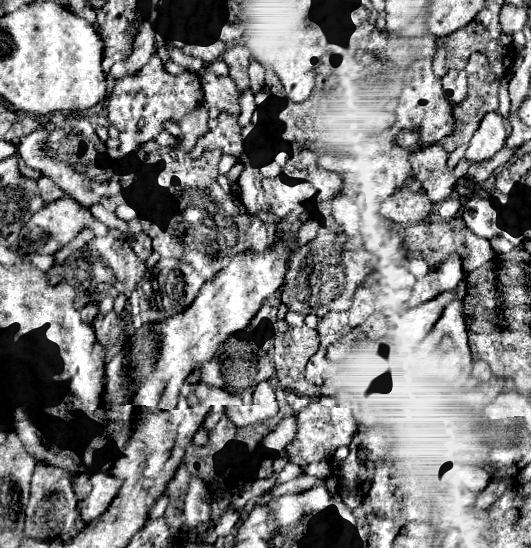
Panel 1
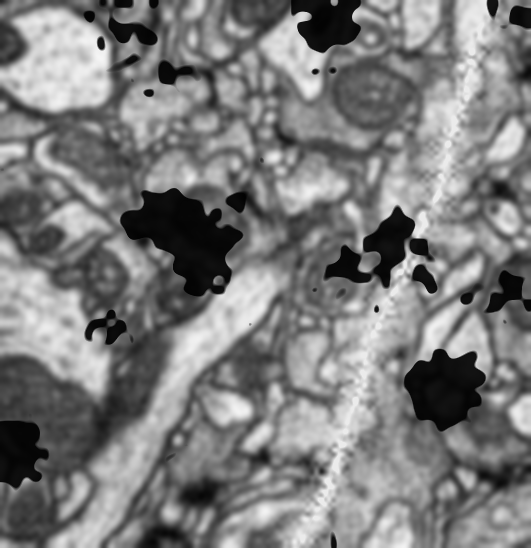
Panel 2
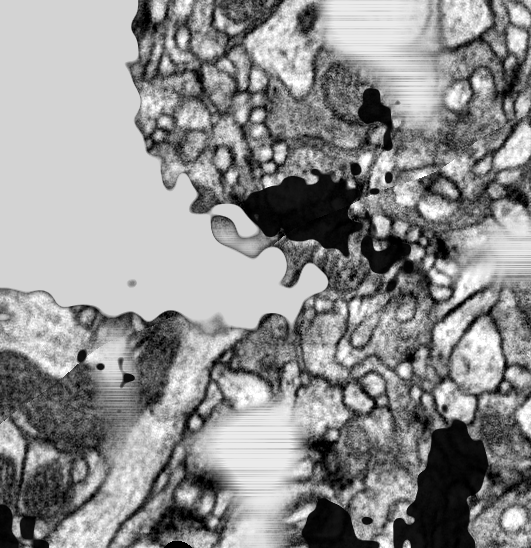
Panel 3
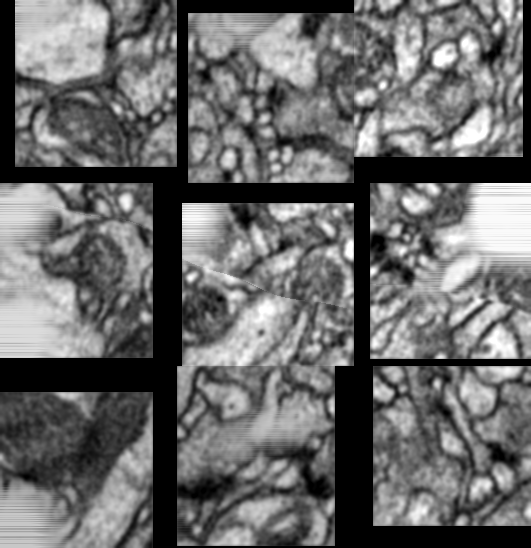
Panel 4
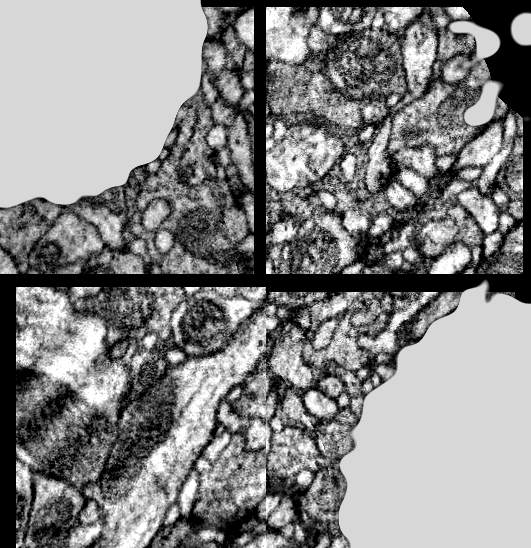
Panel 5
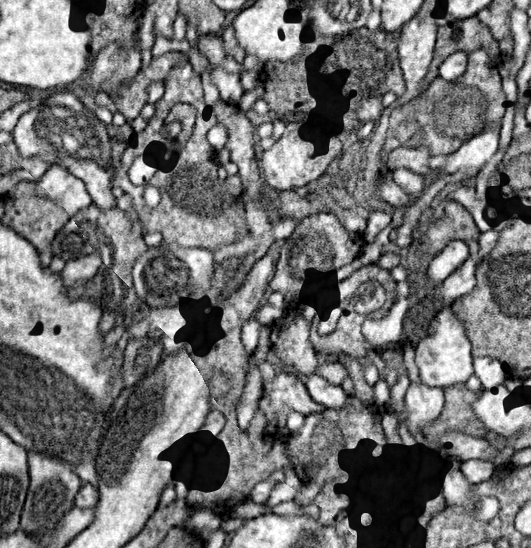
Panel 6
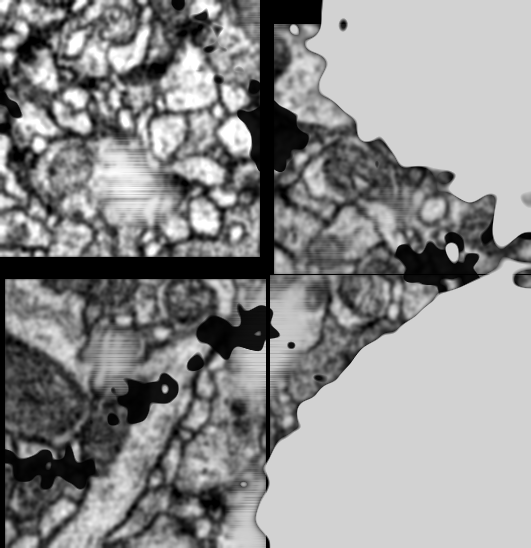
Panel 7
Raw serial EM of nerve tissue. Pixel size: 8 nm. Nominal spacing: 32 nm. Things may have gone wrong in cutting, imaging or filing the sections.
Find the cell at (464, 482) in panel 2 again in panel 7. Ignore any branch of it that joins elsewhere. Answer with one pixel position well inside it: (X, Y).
(205, 220)

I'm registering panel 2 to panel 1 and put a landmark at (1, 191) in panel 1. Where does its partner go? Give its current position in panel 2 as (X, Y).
(13, 191)

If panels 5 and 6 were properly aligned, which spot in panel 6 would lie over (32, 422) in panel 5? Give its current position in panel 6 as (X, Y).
(27, 406)

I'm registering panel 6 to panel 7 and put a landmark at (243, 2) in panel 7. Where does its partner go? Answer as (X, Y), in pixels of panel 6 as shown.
(498, 276)

